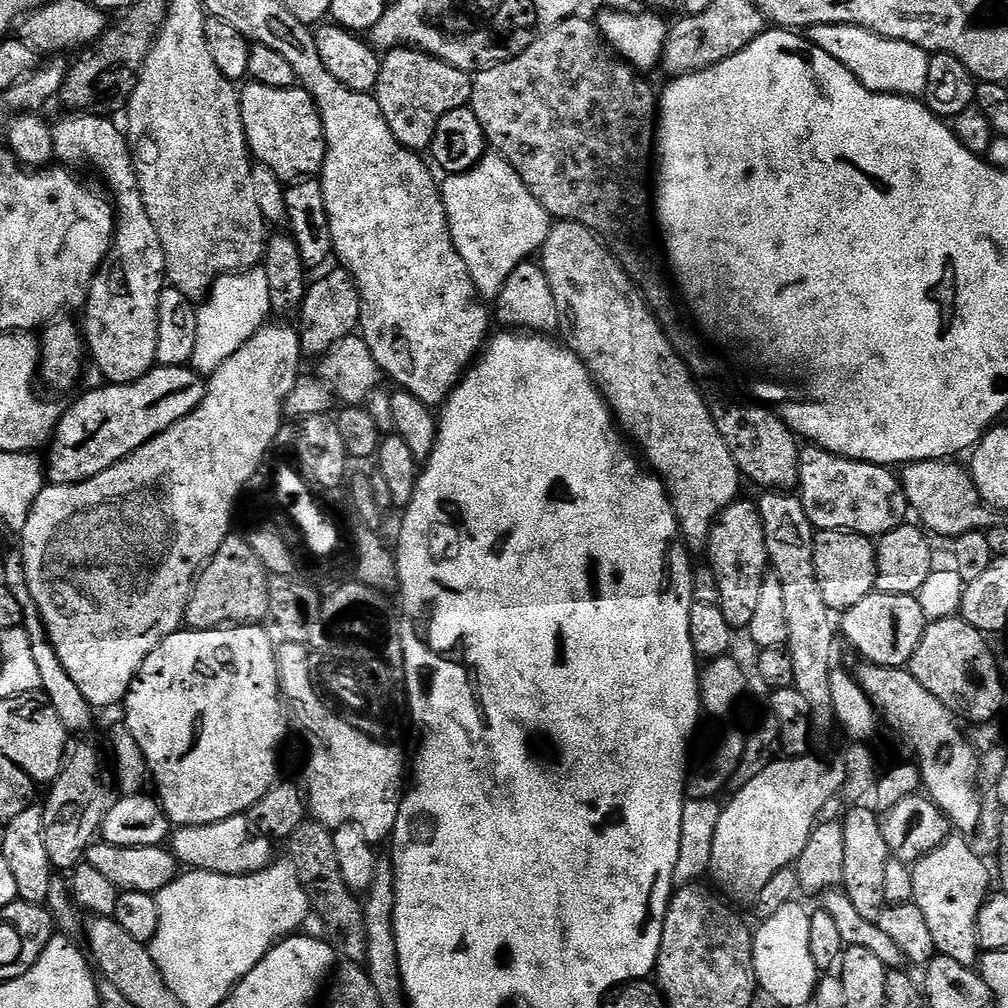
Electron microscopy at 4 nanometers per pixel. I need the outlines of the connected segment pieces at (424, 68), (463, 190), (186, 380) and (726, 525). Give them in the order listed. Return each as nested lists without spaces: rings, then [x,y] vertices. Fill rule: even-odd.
[[[394,48],[383,53],[374,95],[394,138],[411,152],[424,154],[431,149],[441,118],[471,101],[472,81],[469,73],[430,54],[410,48]]]
[[[489,151],[470,170],[449,175],[445,180],[448,181],[443,181],[440,184],[440,197],[444,199],[444,212],[448,216],[448,225],[450,226],[450,234],[452,235],[454,246],[458,250],[462,262],[466,262],[466,270],[470,270],[470,278],[474,278],[474,286],[479,290],[481,297],[488,302],[495,301],[496,295],[502,290],[502,286],[509,274],[519,264],[531,261],[539,253],[540,249],[544,247],[546,238],[552,229],[554,218],[542,206],[542,202],[538,202],[538,198],[534,198],[534,194],[530,194],[530,190],[526,190],[526,182],[522,182],[522,178],[518,178],[518,170],[514,170],[514,166],[510,166],[510,162],[506,162],[506,158],[502,158],[496,152]]]
[[[191,367],[152,369],[148,375],[134,384],[108,384],[97,392],[88,392],[72,409],[65,411],[60,425],[52,437],[46,452],[46,476],[54,484],[77,484],[86,482],[102,470],[110,470],[130,454],[134,454],[142,445],[161,436],[168,428],[174,427],[180,420],[189,416],[203,402],[206,391],[205,377]]]
[[[745,498],[737,499],[716,519],[712,533],[708,535],[706,553],[712,576],[716,579],[716,592],[720,595],[718,607],[726,614],[733,630],[747,630],[758,611],[758,597],[762,594],[762,582],[769,575],[770,565],[766,550],[766,530],[762,526],[759,507]]]

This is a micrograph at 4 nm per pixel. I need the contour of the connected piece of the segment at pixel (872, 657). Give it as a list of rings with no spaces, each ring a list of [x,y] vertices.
[[[873,590],[869,596],[862,598],[862,602],[858,602],[858,606],[850,606],[850,610],[839,617],[838,628],[847,647],[849,644],[861,656],[861,661],[878,667],[904,668],[911,665],[914,650],[918,650],[929,623],[916,596]]]

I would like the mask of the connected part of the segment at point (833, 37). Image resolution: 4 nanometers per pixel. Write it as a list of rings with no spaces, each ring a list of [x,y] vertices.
[[[814,26],[807,29],[807,39],[814,46],[826,50],[830,58],[842,62],[846,70],[850,70],[872,92],[886,92],[894,96],[919,97],[926,86],[929,53],[918,46],[910,46],[910,42],[898,42],[890,38],[882,38],[865,28],[858,26]]]

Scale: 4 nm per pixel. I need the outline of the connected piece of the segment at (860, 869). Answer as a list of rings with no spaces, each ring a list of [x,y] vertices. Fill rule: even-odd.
[[[852,806],[848,817],[842,823],[846,834],[846,870],[842,891],[848,895],[850,902],[858,909],[858,914],[866,922],[877,922],[886,907],[886,866],[890,853],[884,837],[884,825],[881,817],[871,807]]]

